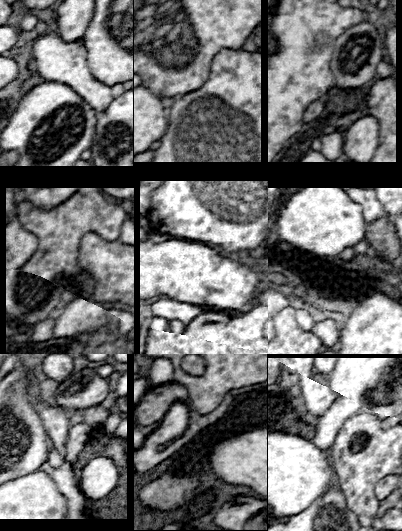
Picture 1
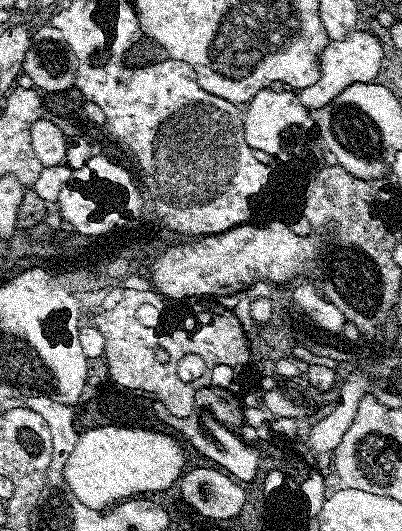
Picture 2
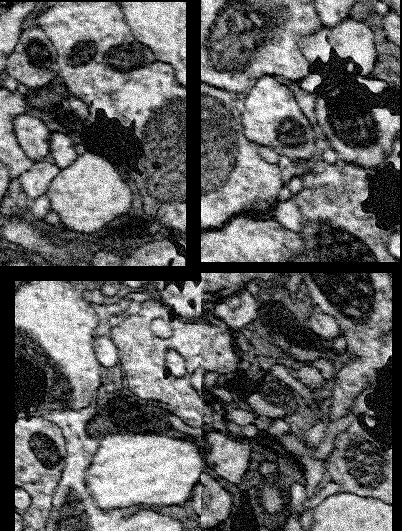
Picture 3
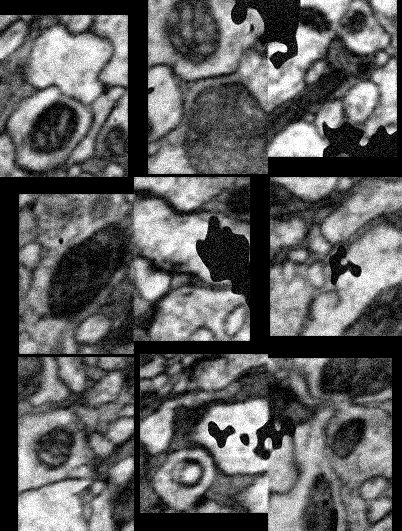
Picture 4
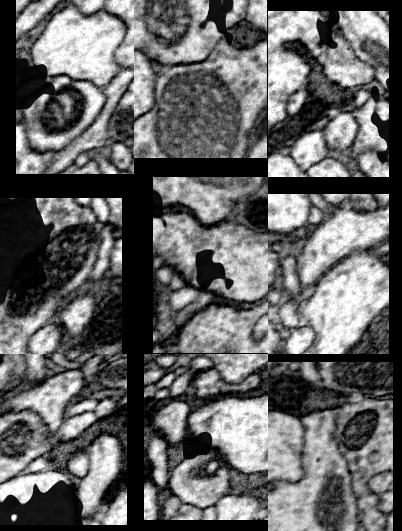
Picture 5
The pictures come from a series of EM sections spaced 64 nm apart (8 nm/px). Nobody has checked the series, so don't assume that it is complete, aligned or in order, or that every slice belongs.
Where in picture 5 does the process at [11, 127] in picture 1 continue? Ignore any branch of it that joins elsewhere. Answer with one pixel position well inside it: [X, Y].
[53, 117]

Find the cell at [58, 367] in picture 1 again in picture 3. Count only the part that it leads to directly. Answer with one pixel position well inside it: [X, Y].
[309, 375]

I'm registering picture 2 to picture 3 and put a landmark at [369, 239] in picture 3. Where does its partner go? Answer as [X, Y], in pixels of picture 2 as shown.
[372, 243]

